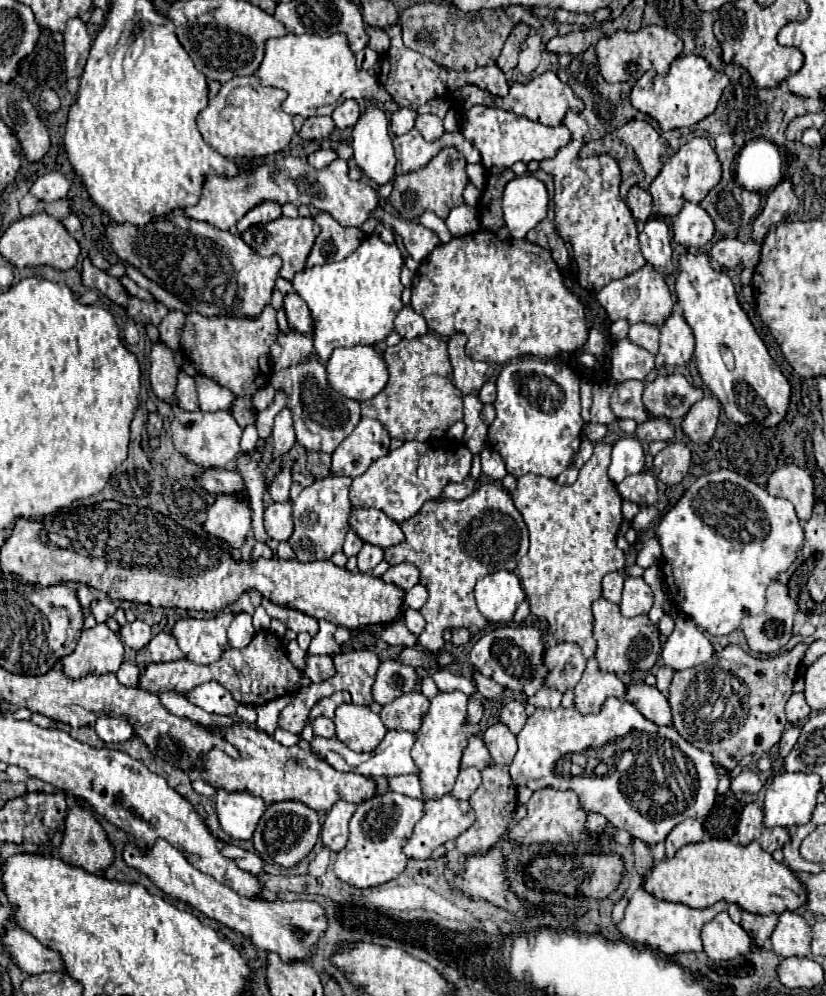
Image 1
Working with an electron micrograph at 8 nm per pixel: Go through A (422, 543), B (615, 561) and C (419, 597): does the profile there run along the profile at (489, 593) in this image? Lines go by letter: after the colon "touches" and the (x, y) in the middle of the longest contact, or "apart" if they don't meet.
A: touches (474, 593)
B: touches (521, 584)
C: apart

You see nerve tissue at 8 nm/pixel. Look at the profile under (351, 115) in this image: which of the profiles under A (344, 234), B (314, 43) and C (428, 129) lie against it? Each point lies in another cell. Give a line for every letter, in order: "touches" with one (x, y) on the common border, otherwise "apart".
A: apart
B: touches (344, 101)
C: apart

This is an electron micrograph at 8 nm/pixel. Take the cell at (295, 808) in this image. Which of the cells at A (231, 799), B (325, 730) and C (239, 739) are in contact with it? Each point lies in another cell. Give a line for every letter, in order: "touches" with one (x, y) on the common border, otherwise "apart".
A: touches (257, 823)
B: apart
C: touches (296, 801)

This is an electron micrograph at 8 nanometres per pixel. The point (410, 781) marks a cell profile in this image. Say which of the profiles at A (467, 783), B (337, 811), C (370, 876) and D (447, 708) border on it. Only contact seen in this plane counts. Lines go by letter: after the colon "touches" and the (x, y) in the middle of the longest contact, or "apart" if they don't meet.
A: apart
B: apart
C: touches (405, 795)
D: touches (420, 785)

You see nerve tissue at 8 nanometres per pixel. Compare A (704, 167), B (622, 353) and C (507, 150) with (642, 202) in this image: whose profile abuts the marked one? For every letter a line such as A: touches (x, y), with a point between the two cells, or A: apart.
A: touches (651, 202)
B: apart
C: apart

